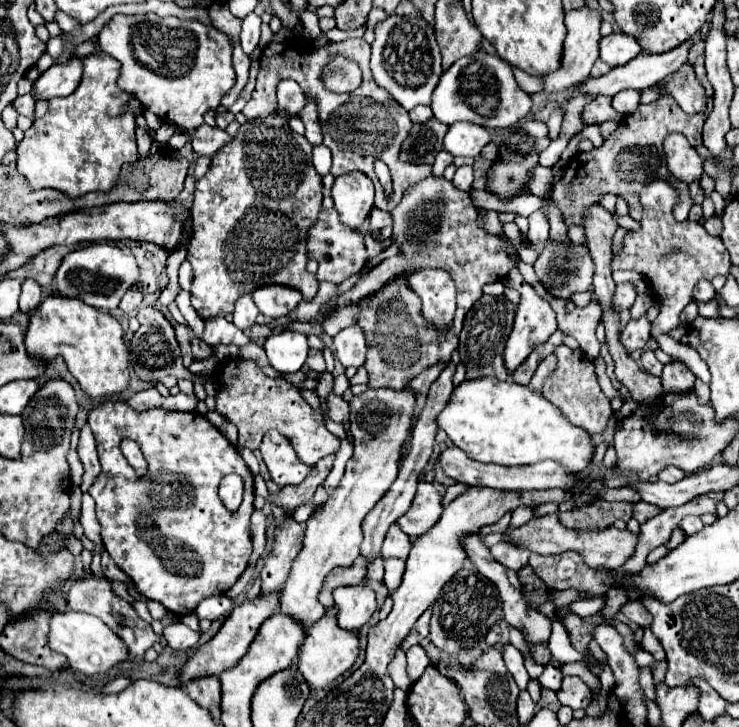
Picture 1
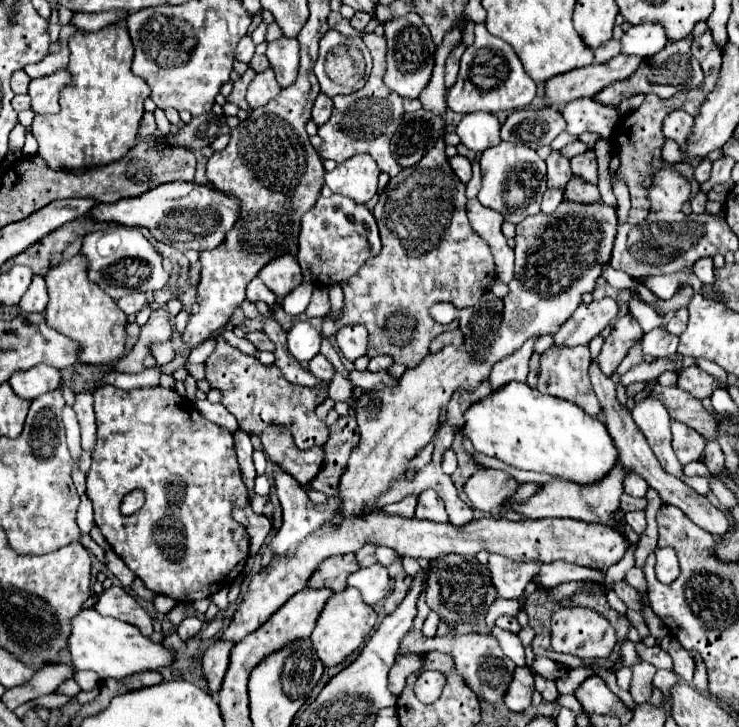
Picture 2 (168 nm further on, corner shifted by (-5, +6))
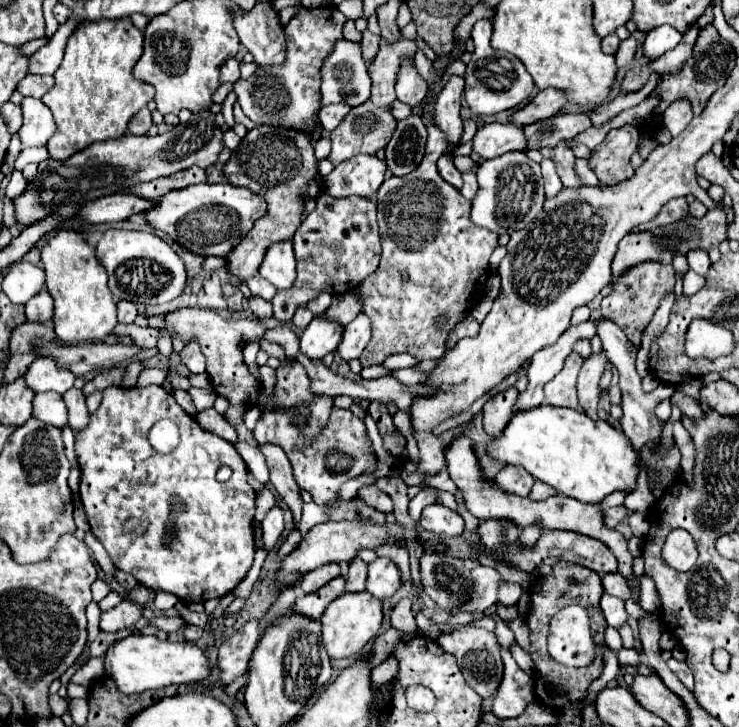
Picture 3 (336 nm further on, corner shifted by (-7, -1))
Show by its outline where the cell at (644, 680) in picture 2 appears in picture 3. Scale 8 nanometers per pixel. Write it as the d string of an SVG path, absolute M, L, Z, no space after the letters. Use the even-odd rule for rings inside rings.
M623 648L618 654L618 660L622 667L633 666L639 661L639 654L635 649Z

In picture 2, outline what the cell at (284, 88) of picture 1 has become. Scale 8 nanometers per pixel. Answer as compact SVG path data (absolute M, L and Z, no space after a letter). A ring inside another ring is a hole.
M278 38L276 42L268 44L266 52L274 72L276 80L282 88L288 88L290 84L296 82L298 76L298 66L300 66L300 46L296 38Z

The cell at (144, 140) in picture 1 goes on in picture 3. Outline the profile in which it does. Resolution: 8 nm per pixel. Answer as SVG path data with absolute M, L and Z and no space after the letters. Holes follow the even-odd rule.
M144 107L142 111L138 111L138 113L130 119L130 123L128 123L128 133L132 133L132 135L146 135L150 127L152 127L152 117L150 117L148 107Z

